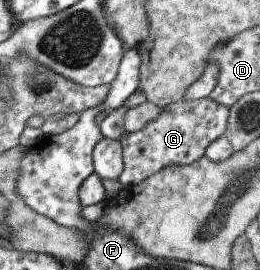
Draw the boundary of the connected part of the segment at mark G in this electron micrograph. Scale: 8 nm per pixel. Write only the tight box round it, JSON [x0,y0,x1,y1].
[120,97,229,189]

